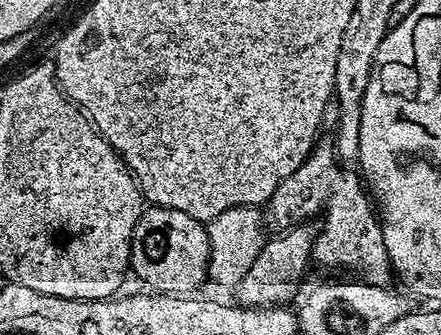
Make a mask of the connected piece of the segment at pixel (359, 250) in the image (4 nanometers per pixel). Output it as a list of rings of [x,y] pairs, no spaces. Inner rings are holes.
[[[319,140],[315,144],[314,150],[304,159],[304,163],[300,167],[296,167],[296,171],[292,171],[292,175],[288,175],[288,179],[284,179],[284,183],[280,183],[280,187],[276,187],[276,191],[266,202],[264,206],[265,224],[271,225],[274,231],[285,231],[296,225],[309,222],[311,220],[309,217],[314,217],[321,209],[326,209],[322,230],[320,228],[317,230],[314,239],[313,264],[315,266],[318,264],[322,269],[343,269],[346,272],[343,274],[353,275],[357,280],[364,281],[368,285],[389,286],[392,281],[392,270],[388,259],[388,247],[384,247],[382,222],[372,204],[371,194],[368,192],[363,178],[355,170],[354,174],[352,170],[345,169],[341,164],[345,165],[340,160],[333,144],[329,140]],[[312,167],[315,167],[317,177],[308,181],[307,171]]]

